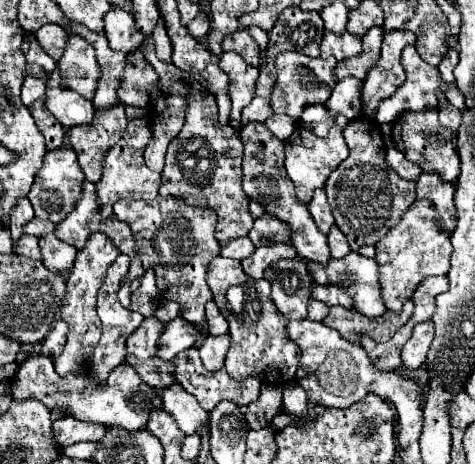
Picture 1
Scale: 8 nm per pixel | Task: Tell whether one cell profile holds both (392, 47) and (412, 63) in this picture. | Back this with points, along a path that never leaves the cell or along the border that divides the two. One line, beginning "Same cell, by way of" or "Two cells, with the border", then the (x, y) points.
Two cells, with the border (376, 118), (379, 105), (385, 99), (392, 97), (405, 82), (406, 73), (401, 63), (403, 49), (408, 46), (415, 46)

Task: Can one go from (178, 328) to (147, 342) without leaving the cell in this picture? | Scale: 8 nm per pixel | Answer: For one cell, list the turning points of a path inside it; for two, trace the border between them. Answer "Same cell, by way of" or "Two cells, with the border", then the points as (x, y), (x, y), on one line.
Two cells, with the border (166, 323), (164, 333), (161, 335), (160, 341), (157, 345), (158, 356), (160, 358), (164, 358), (164, 360), (168, 362), (174, 360)

